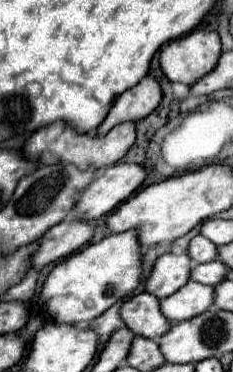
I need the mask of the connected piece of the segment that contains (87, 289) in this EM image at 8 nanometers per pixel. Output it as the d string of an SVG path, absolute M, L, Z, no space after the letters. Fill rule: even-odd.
M136 232L110 234L98 244L90 244L84 250L62 260L44 280L40 290L40 302L44 314L58 324L90 322L104 314L112 304L128 298L140 282L140 244Z

